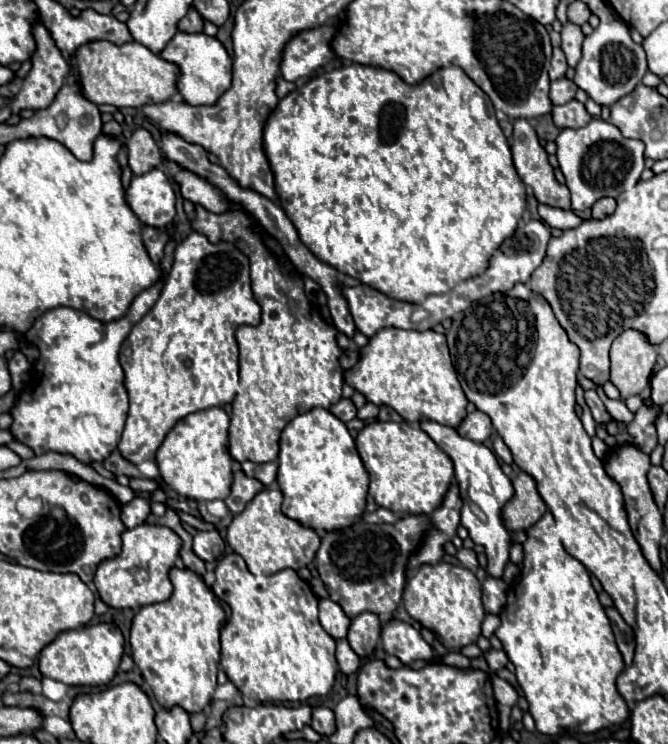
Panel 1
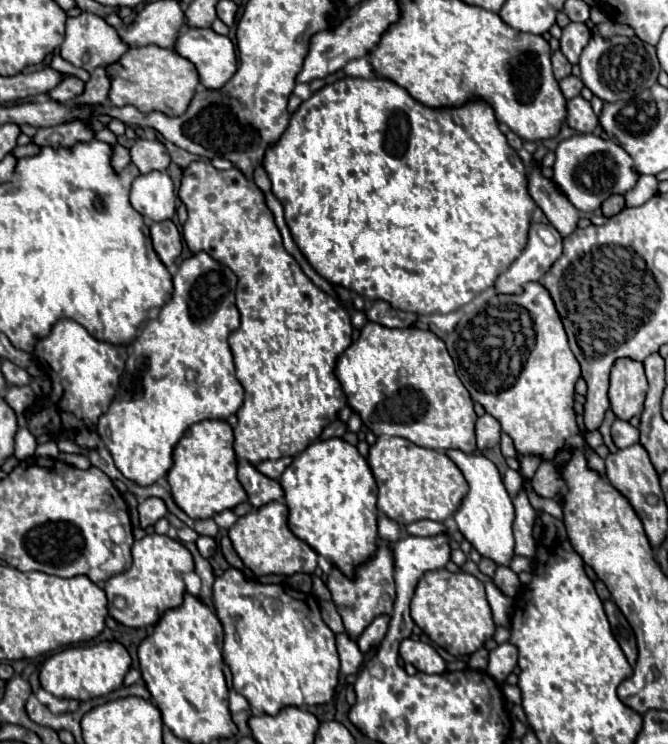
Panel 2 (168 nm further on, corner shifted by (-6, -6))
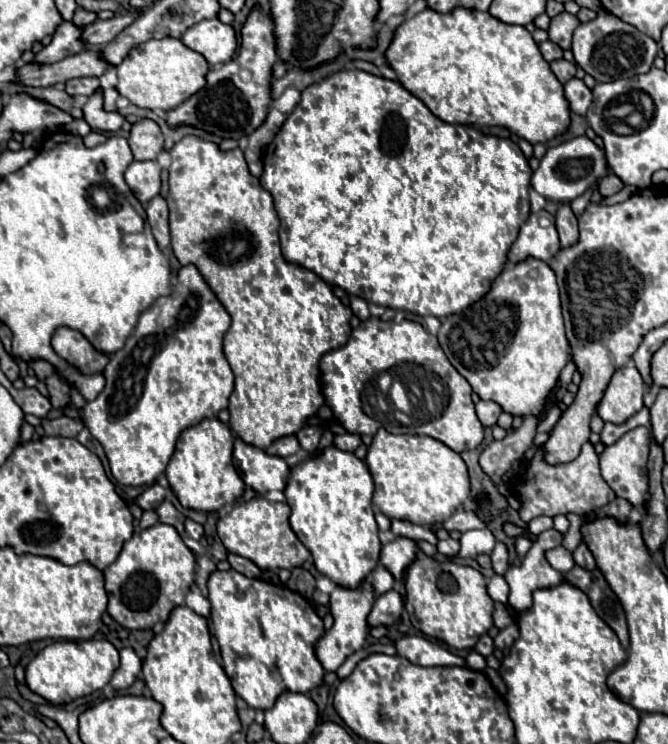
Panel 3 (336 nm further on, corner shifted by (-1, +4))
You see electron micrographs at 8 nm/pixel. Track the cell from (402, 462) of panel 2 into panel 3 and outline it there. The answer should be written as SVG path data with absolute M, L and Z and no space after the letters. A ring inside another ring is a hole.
M379 428L365 464L375 482L373 504L389 518L429 526L449 518L469 498L469 474L463 458L429 436L391 434Z

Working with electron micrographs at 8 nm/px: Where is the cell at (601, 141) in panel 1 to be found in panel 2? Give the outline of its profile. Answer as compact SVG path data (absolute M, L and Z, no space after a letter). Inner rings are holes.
M574 134L572 138L560 142L552 172L552 184L570 200L574 208L584 214L598 210L604 198L612 194L626 194L638 180L638 174L632 172L632 158L628 158L624 148L594 134Z

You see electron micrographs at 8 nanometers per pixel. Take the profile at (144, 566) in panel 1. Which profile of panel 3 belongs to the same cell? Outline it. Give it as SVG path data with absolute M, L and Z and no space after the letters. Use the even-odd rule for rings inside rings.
M155 524L139 530L123 544L119 558L103 570L109 596L107 612L113 620L131 630L145 630L157 622L165 622L175 606L185 604L185 594L193 584L193 572L195 556L173 526Z

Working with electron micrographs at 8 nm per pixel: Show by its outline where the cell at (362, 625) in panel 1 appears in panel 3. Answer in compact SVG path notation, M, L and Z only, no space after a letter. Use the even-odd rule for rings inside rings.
M389 590L385 592L383 596L379 596L373 604L373 610L369 612L367 616L367 624L369 628L375 628L375 626L391 626L399 620L403 612L403 598L399 592L395 590Z

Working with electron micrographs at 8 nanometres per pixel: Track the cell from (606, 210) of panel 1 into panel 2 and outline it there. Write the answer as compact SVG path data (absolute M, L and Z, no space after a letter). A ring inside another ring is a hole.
M612 194L602 202L602 214L604 216L614 216L622 208L624 208L624 196L620 196L620 194Z

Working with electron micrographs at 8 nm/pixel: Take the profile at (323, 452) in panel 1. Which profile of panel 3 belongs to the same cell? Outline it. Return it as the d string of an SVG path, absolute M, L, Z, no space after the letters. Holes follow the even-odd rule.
M327 446L317 454L311 454L311 458L301 460L289 472L285 498L287 504L291 506L289 516L291 528L297 534L297 538L307 546L307 550L313 554L317 570L327 578L331 578L335 584L355 588L379 562L381 542L379 542L379 528L373 518L371 496L373 496L373 478L365 462L359 460L353 452L339 450L337 446Z

